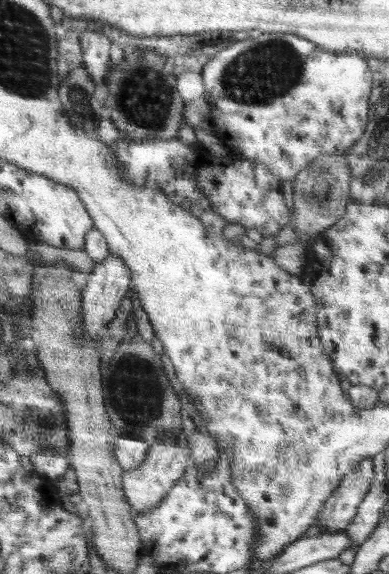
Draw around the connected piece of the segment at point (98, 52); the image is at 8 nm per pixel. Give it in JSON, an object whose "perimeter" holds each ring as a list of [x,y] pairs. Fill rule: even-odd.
{"perimeter":[[[85,30],[79,34],[82,66],[90,72],[96,85],[106,85],[110,70],[109,39],[101,31]]]}

